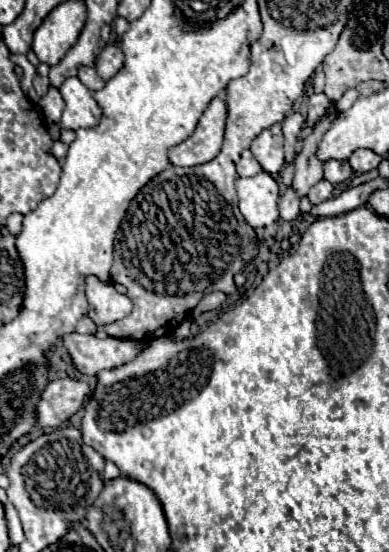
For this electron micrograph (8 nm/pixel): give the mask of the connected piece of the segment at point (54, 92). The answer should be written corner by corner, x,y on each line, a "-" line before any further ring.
50,85
48,93
40,99
40,109
42,109
42,115
48,123
58,123
60,121
60,115
64,111
64,99
62,99
62,95
56,87

